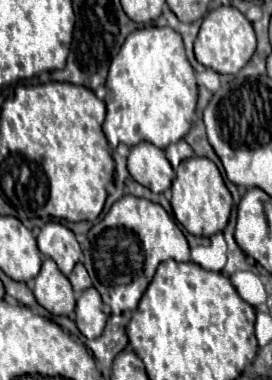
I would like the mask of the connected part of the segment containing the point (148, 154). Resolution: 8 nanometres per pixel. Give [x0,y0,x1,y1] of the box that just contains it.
[128,142,174,192]

